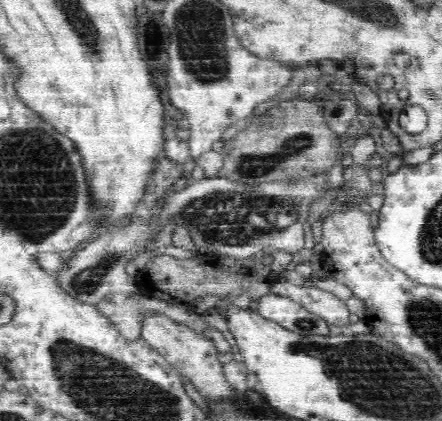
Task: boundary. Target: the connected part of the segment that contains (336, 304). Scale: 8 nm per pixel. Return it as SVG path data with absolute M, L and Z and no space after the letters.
M278 281L274 282L274 292L283 292L288 298L302 305L308 312L323 318L329 325L334 324L347 329L350 322L350 312L346 301L336 297L333 293L317 287L305 287L285 283L282 291L278 289Z

